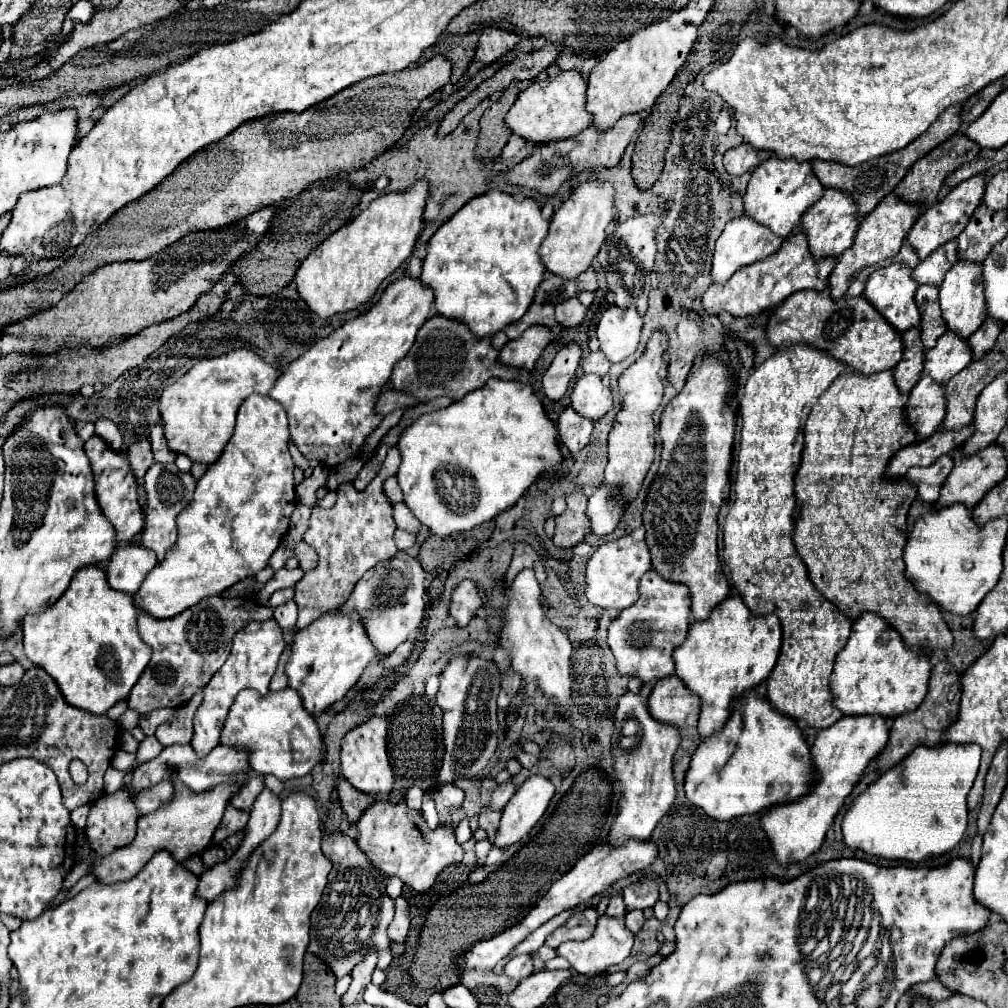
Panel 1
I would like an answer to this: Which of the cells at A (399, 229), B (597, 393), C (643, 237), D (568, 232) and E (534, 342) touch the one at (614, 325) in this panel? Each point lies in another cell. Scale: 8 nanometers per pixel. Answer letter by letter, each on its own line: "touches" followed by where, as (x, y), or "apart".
A: apart
B: apart
C: touches (628, 307)
D: apart
E: apart

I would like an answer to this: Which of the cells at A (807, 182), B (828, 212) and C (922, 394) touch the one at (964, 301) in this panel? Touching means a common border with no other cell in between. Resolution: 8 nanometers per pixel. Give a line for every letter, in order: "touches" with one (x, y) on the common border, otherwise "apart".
A: apart
B: apart
C: apart

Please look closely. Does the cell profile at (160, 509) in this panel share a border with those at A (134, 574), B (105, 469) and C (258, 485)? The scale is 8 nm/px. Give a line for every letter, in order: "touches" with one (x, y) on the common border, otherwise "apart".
A: touches (152, 551)
B: touches (143, 520)
C: touches (176, 523)

